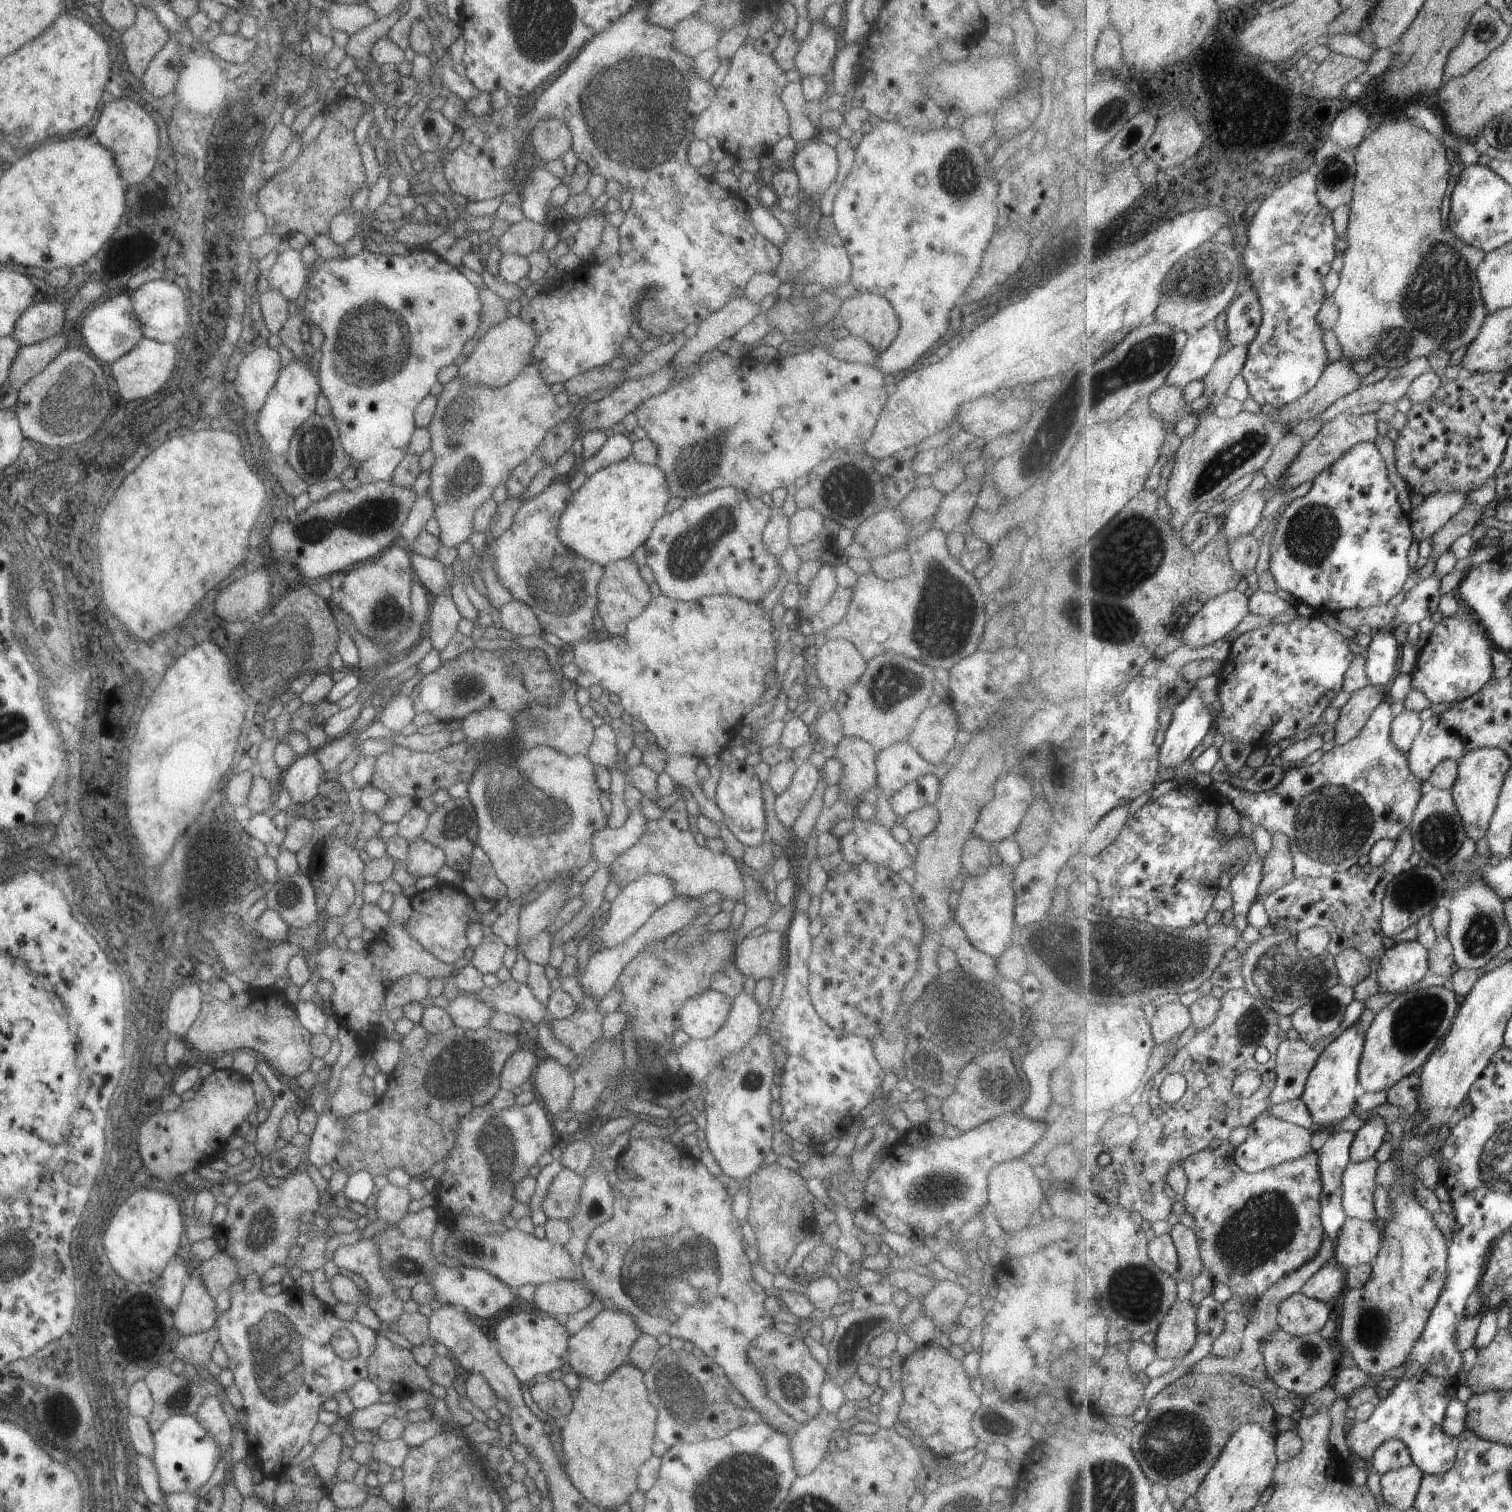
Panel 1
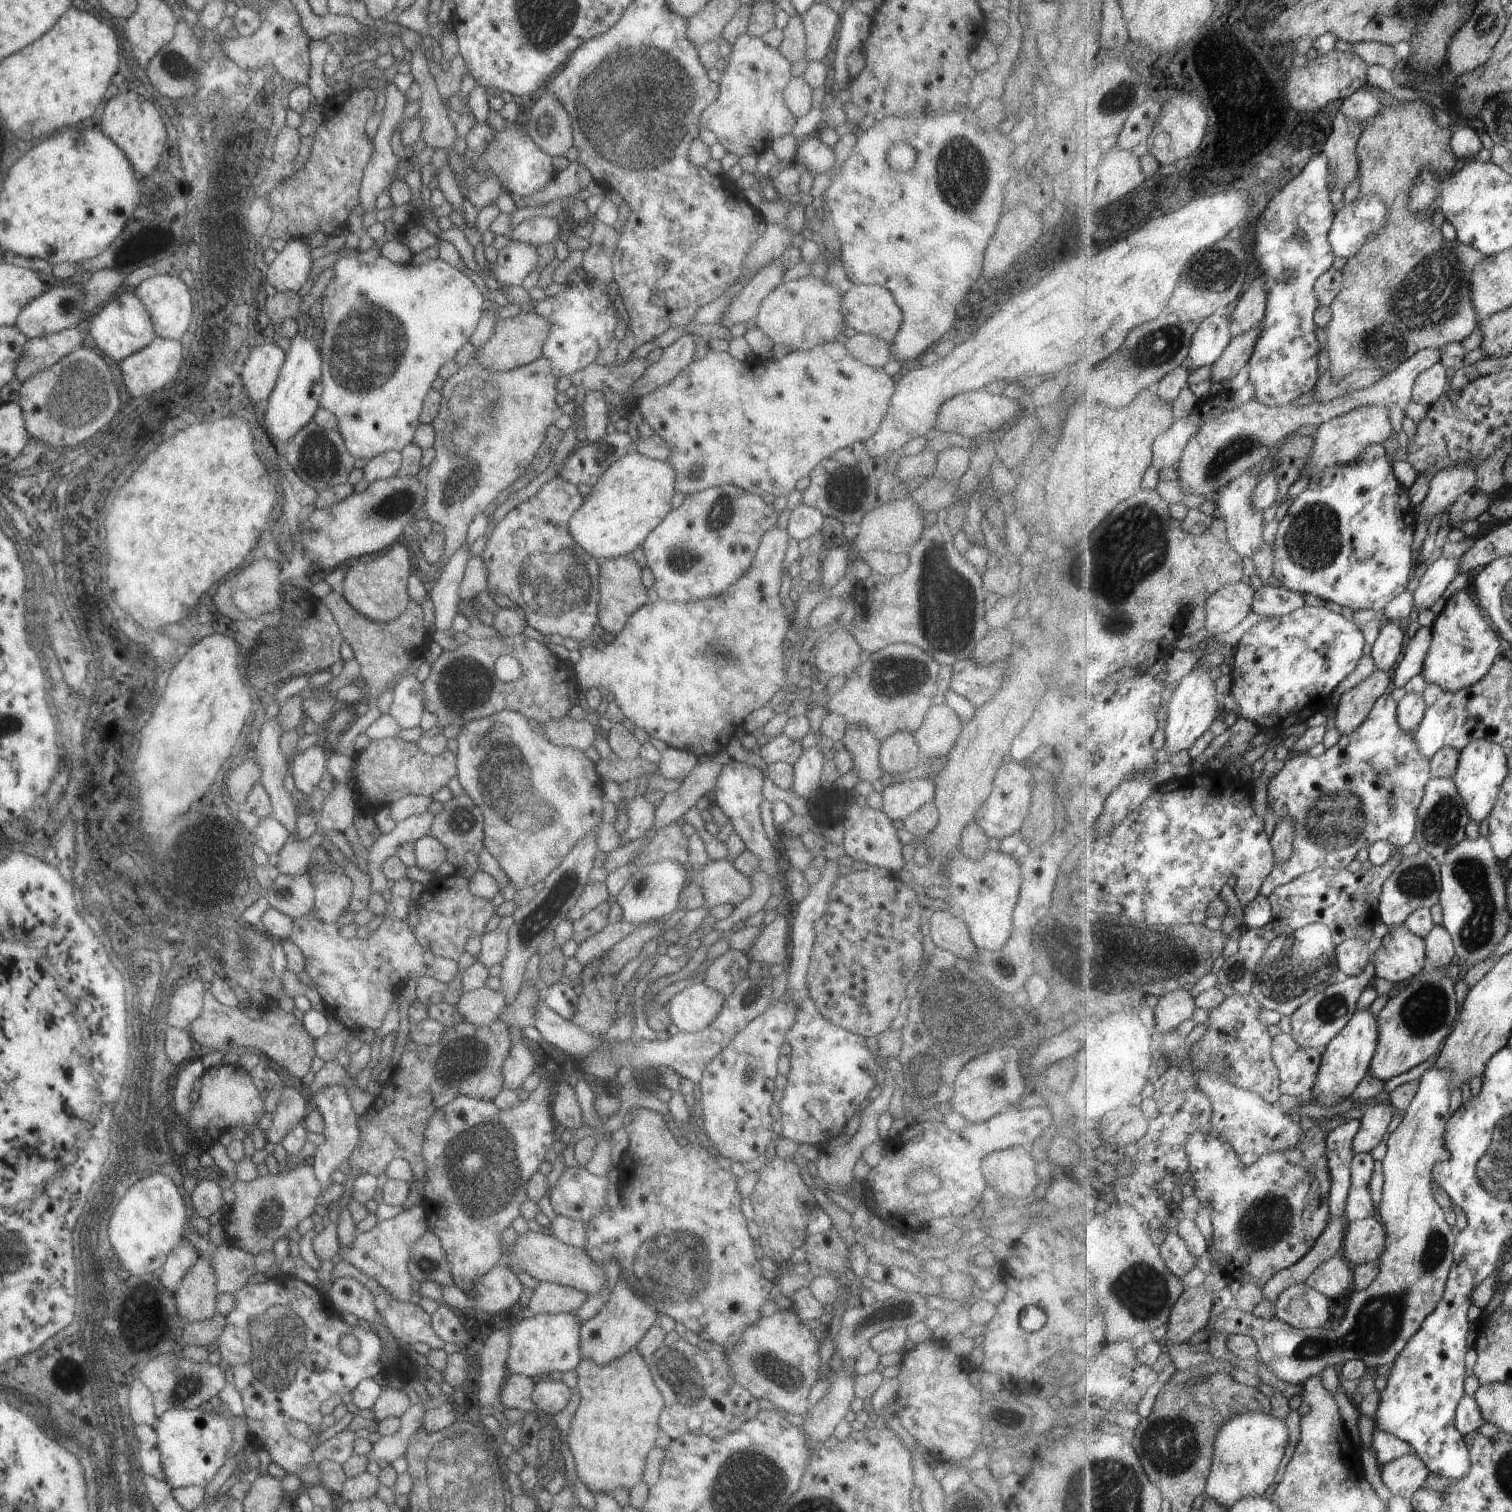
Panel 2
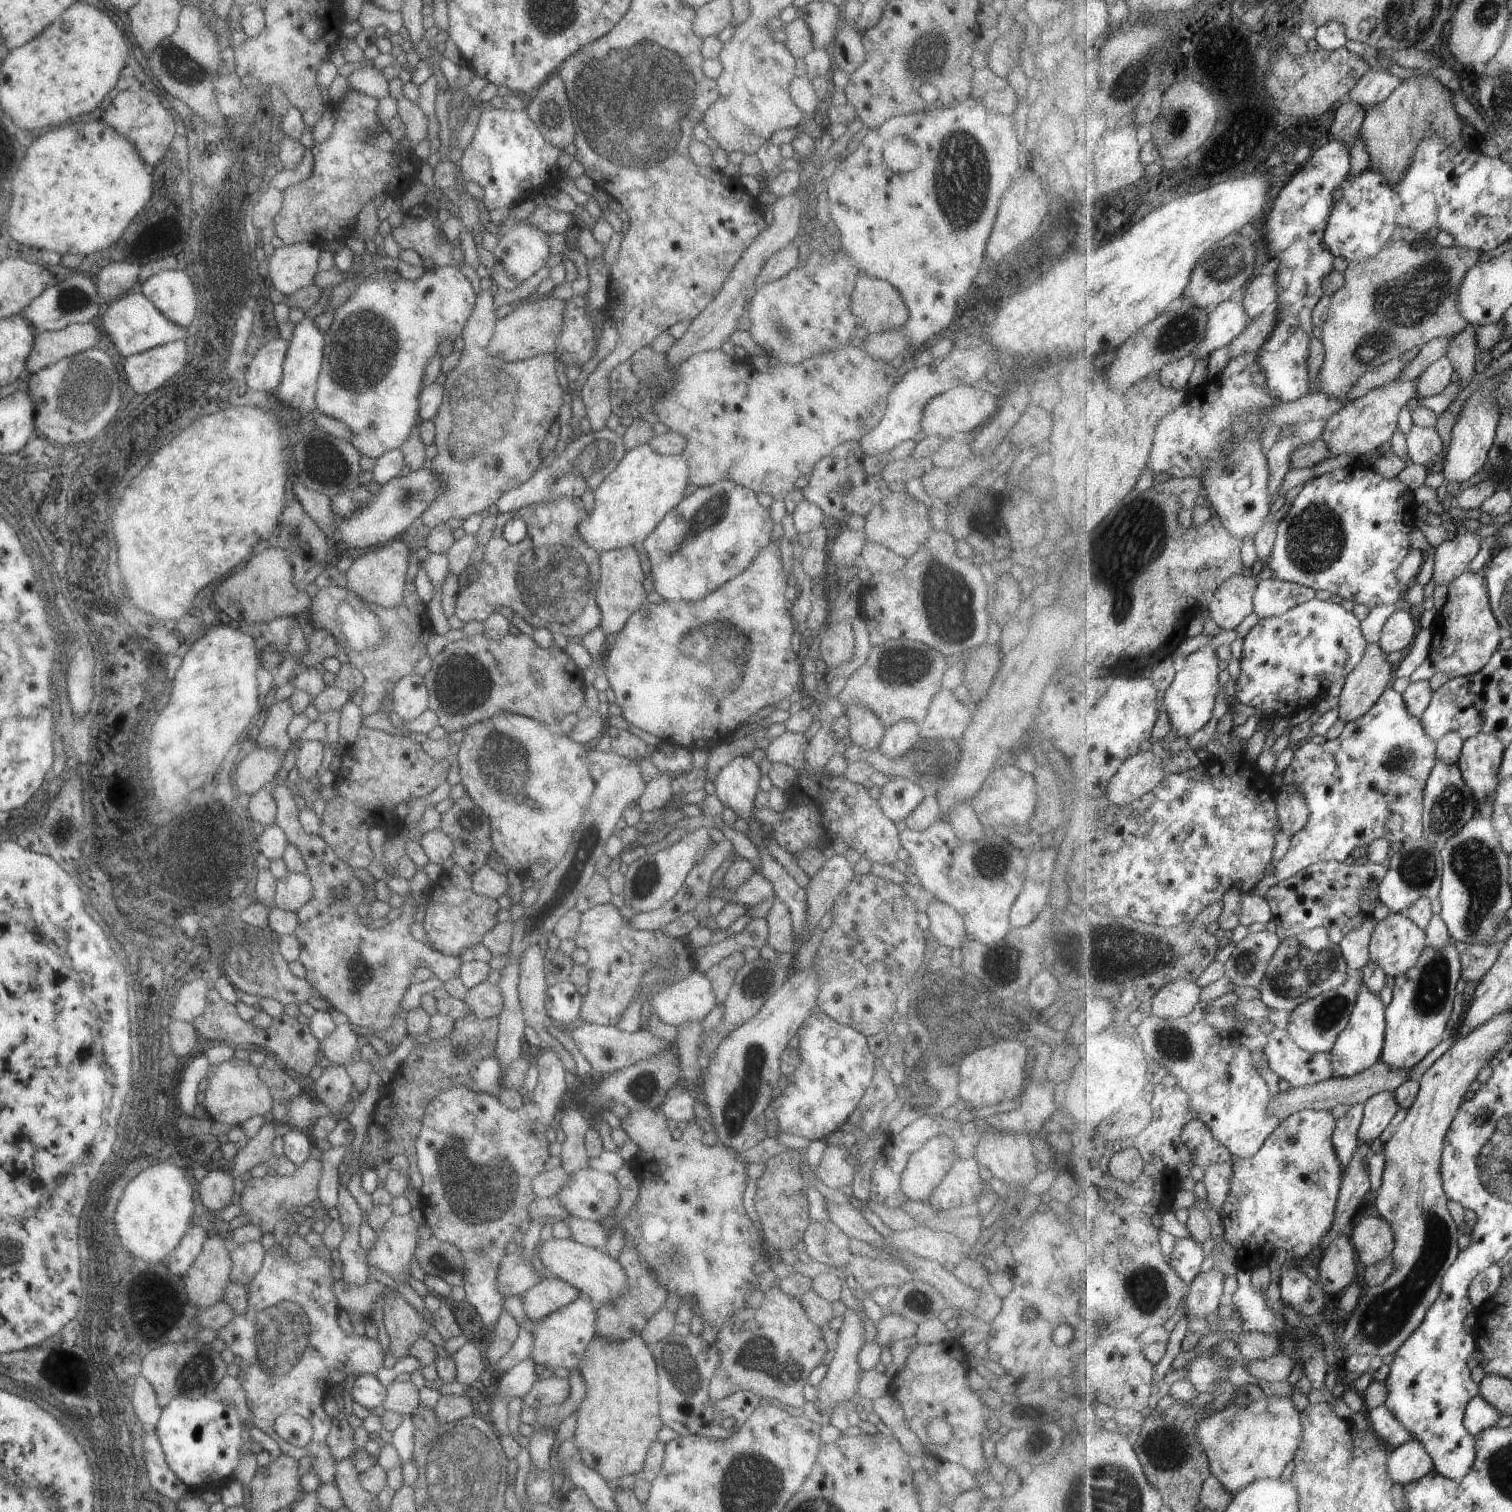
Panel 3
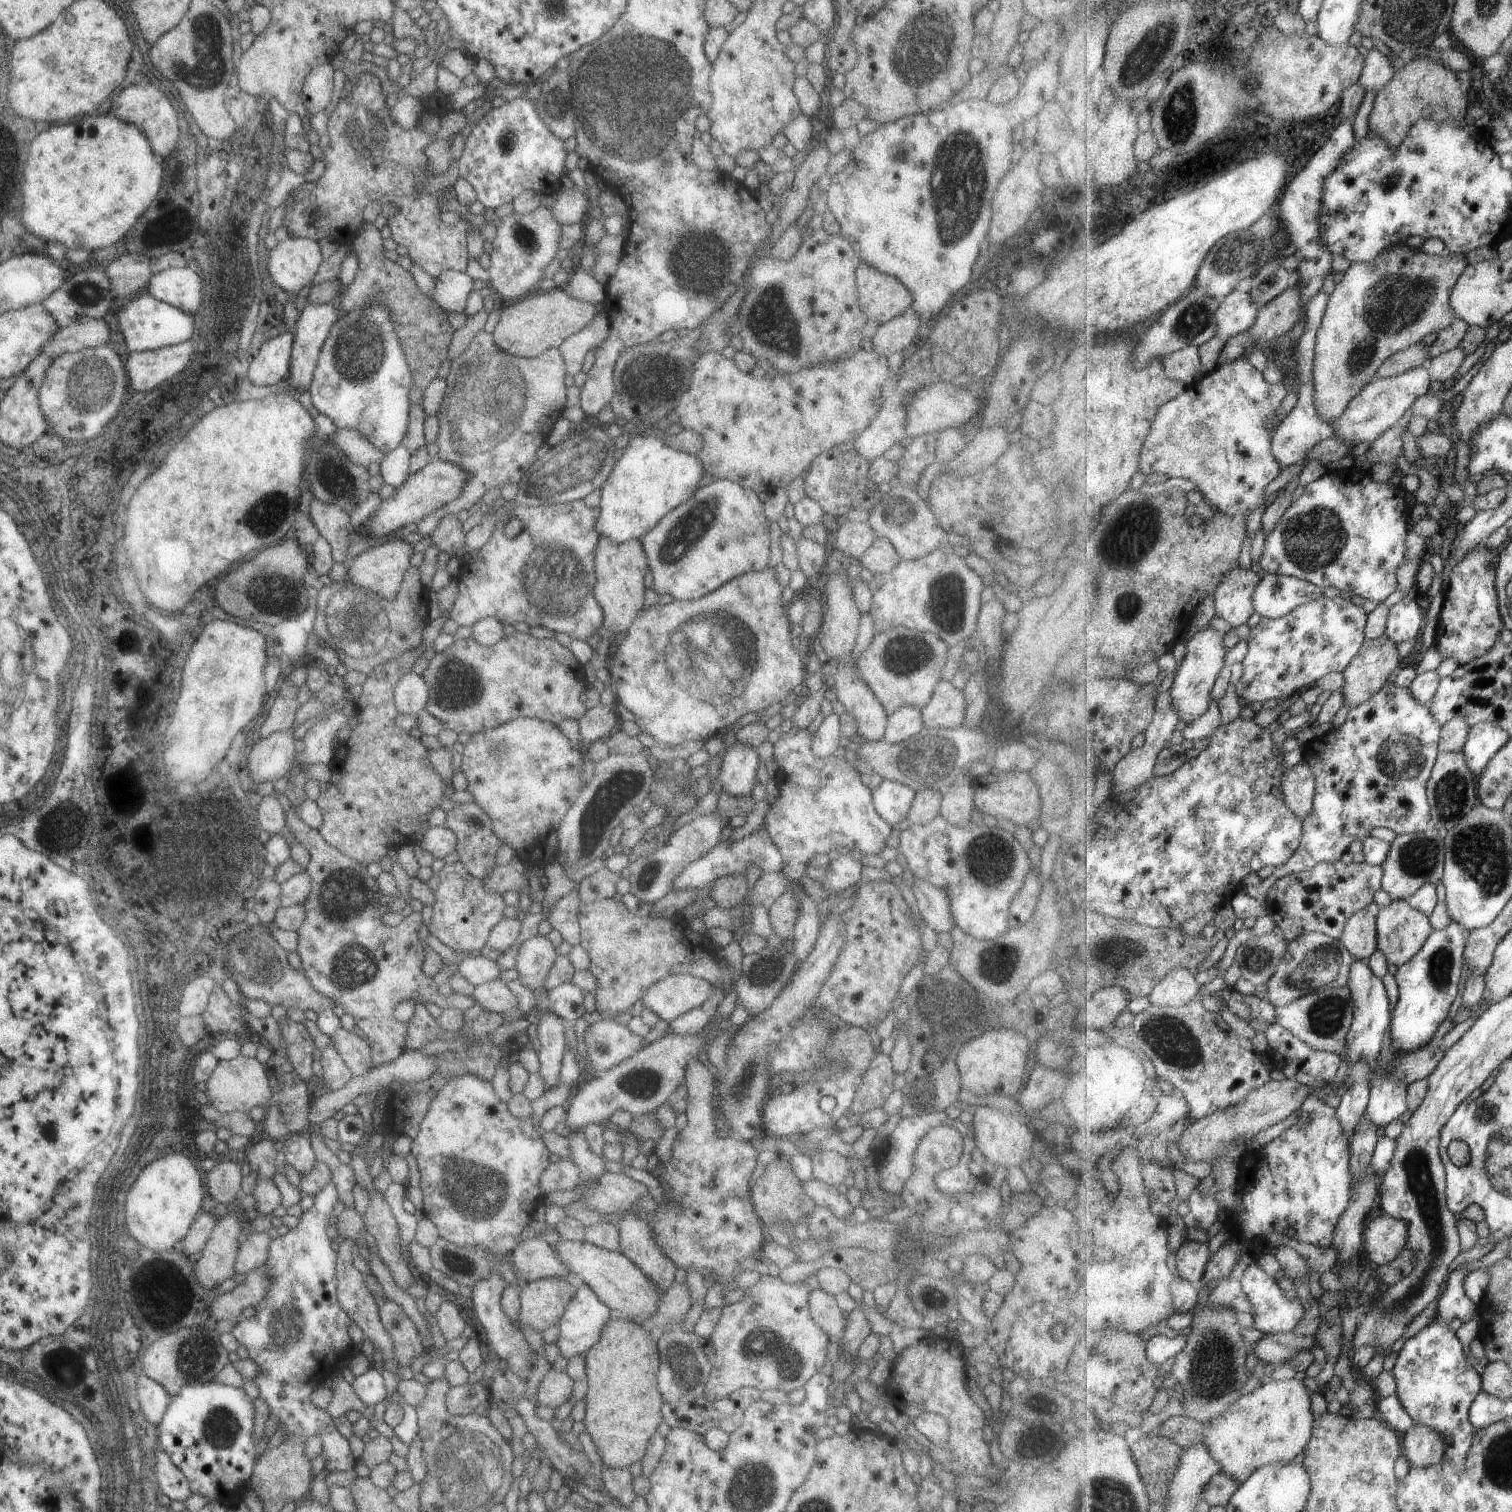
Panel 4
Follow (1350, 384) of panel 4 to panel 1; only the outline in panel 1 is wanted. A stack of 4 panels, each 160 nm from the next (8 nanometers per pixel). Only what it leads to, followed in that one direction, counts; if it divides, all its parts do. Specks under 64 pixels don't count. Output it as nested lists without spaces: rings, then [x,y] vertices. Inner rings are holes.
[[[1400,114],[1382,118],[1382,124],[1373,133],[1370,133],[1354,152],[1357,170],[1356,185],[1354,186],[1352,201],[1349,204],[1349,219],[1347,233],[1345,234],[1348,239],[1348,247],[1342,254],[1343,267],[1339,272],[1339,284],[1333,292],[1333,297],[1340,310],[1340,317],[1334,331],[1344,352],[1343,359],[1351,360],[1351,362],[1355,359],[1371,359],[1376,362],[1377,366],[1398,369],[1416,358],[1430,357],[1435,350],[1445,349],[1453,354],[1456,350],[1468,347],[1481,334],[1482,326],[1489,316],[1489,310],[1482,295],[1482,286],[1476,275],[1477,268],[1485,260],[1487,252],[1463,242],[1458,234],[1455,234],[1455,231],[1450,230],[1448,225],[1443,225],[1443,214],[1441,214],[1441,206],[1443,206],[1443,200],[1445,200],[1443,194],[1447,190],[1449,178],[1457,170],[1450,154],[1450,140],[1448,138],[1437,139],[1423,128],[1418,129],[1410,124]]]

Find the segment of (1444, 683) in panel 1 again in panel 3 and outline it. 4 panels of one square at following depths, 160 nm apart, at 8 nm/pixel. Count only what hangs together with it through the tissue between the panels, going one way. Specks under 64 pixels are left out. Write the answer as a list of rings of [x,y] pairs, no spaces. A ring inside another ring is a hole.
[[[1467,570],[1460,578],[1455,578],[1449,584],[1445,604],[1436,611],[1433,621],[1430,626],[1433,642],[1429,657],[1435,669],[1445,672],[1449,679],[1477,674],[1500,650],[1504,634],[1491,606],[1487,578],[1483,571],[1475,573]]]

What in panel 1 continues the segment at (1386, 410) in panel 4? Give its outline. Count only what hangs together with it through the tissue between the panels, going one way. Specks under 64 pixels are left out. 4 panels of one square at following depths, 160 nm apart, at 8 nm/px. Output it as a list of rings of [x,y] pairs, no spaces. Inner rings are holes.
[[[1343,413],[1333,420],[1325,422],[1315,437],[1304,444],[1299,456],[1287,468],[1287,472],[1279,478],[1276,485],[1266,485],[1269,489],[1266,490],[1265,498],[1271,500],[1279,492],[1287,495],[1289,491],[1295,490],[1303,483],[1313,483],[1318,474],[1327,470],[1338,458],[1341,458],[1355,445],[1364,442],[1374,443],[1377,440],[1377,434],[1379,434],[1377,424],[1379,424],[1379,417],[1375,413],[1367,413],[1361,416]]]

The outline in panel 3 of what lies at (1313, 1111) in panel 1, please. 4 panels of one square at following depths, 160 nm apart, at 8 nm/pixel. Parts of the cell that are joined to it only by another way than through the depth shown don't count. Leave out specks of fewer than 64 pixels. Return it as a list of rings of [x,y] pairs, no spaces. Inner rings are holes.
[[[1364,983],[1361,984],[1350,1025],[1339,1036],[1335,1048],[1330,1052],[1333,1060],[1333,1070],[1335,1070],[1334,1077],[1355,1077],[1359,1072],[1367,1070],[1382,1059],[1386,1042],[1386,1010],[1387,1007],[1381,1002],[1379,994],[1369,992],[1369,988]]]

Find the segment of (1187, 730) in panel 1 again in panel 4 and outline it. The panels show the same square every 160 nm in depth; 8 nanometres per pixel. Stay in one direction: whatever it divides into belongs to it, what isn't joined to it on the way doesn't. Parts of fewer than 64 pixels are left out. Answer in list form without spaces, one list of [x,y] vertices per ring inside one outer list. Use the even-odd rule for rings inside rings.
[[[1207,627],[1186,640],[1186,655],[1176,670],[1170,687],[1171,706],[1187,724],[1198,721],[1211,706],[1211,690],[1219,678],[1219,672],[1226,665],[1225,635]]]

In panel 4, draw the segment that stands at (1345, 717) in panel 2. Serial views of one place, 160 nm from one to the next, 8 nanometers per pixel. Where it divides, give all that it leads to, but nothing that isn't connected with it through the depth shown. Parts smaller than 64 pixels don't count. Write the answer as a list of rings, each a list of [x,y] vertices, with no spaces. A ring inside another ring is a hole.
[[[1387,635],[1376,639],[1366,639],[1357,657],[1351,661],[1344,674],[1343,694],[1348,707],[1355,708],[1370,700],[1383,687],[1392,681],[1393,677],[1403,666],[1403,659],[1399,658],[1397,644]]]

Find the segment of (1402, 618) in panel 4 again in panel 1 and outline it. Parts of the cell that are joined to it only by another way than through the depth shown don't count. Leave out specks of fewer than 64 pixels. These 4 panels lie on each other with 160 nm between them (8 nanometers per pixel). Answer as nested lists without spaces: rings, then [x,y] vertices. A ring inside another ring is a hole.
[[[1385,628],[1373,632],[1372,635],[1371,644],[1367,648],[1366,671],[1371,685],[1387,686],[1399,673],[1399,642],[1393,632]]]

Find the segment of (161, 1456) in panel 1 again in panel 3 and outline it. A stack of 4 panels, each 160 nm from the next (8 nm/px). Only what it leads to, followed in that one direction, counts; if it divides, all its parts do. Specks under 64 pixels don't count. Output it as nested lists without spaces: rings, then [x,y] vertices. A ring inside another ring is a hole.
[[[179,1395],[173,1397],[161,1409],[153,1432],[157,1435],[169,1470],[179,1478],[188,1490],[197,1487],[213,1487],[219,1480],[223,1480],[223,1477],[228,1477],[230,1481],[234,1479],[231,1478],[232,1472],[242,1457],[240,1450],[246,1436],[234,1407],[231,1403],[227,1404],[225,1400],[217,1400],[213,1395],[205,1395],[196,1399]]]

